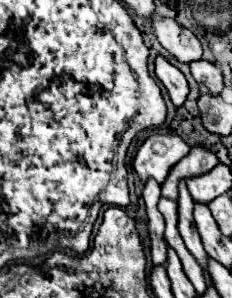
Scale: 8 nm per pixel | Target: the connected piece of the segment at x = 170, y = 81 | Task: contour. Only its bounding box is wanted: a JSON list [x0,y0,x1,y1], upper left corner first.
[155,56,189,106]

